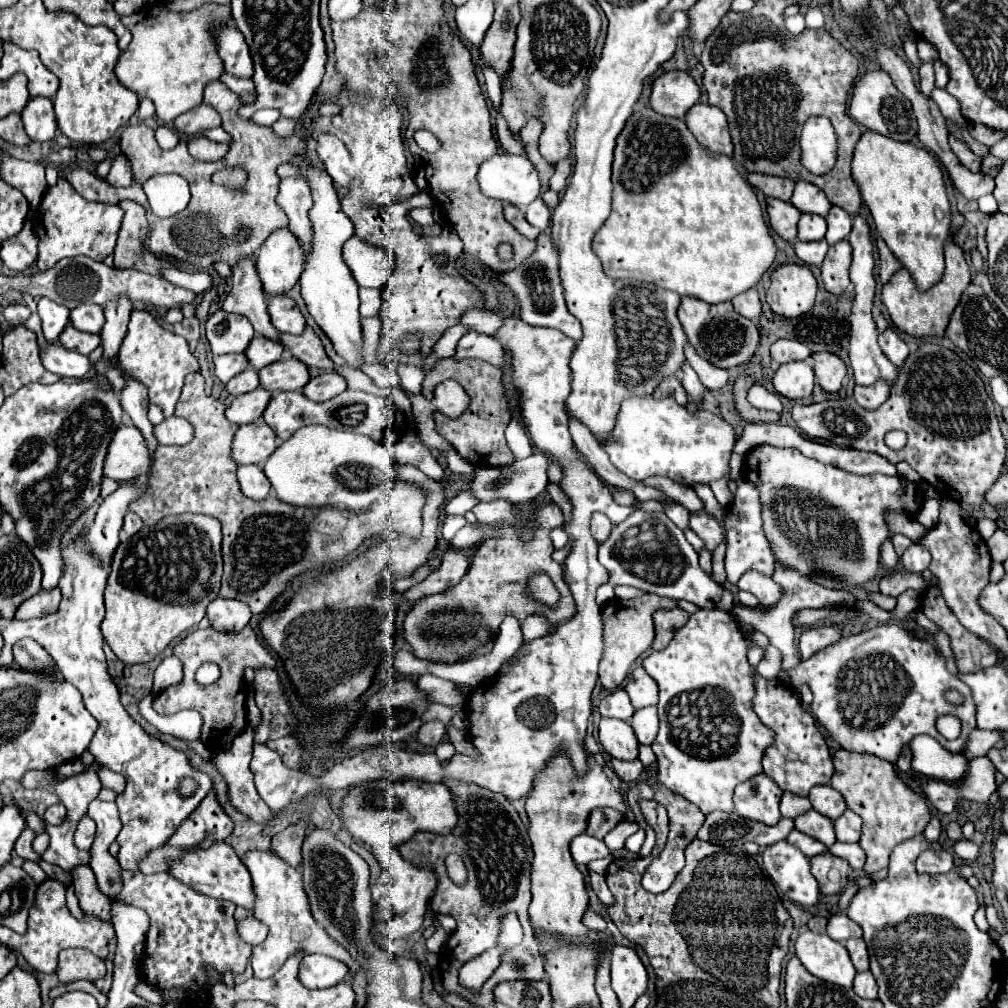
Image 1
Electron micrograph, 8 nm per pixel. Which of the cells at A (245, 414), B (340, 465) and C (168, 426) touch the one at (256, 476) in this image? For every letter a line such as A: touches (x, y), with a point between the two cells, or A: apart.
A: apart
B: touches (267, 479)
C: apart

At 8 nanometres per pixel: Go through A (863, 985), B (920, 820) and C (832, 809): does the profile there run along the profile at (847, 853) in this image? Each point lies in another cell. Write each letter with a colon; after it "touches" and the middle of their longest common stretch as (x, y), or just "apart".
A: apart
B: touches (864, 852)
C: apart

